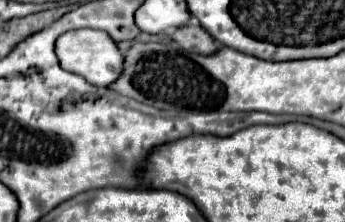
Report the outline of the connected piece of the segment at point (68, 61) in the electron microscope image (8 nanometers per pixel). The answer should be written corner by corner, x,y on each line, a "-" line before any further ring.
90,28
70,30
56,40
54,48
56,48
56,56
60,60
60,66
64,70
82,76
84,80
88,80
94,86
106,88
108,82
112,82
112,78
116,78
116,70
120,70
120,50
118,50
116,42
102,30
90,30

